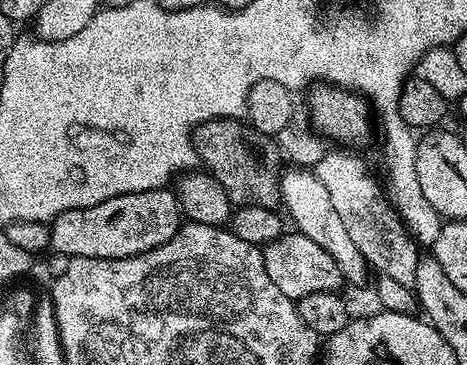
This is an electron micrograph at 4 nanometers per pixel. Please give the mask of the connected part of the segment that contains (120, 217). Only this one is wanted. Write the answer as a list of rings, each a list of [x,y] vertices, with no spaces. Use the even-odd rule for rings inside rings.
[[[170,187],[154,188],[137,194],[117,194],[117,198],[105,198],[97,206],[85,206],[77,210],[65,210],[56,220],[50,221],[50,251],[60,252],[63,258],[133,258],[169,242],[181,227],[179,198]]]

